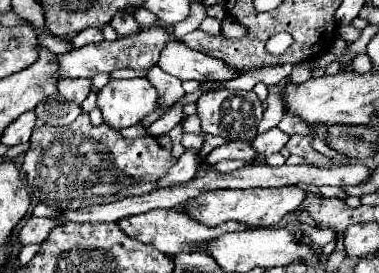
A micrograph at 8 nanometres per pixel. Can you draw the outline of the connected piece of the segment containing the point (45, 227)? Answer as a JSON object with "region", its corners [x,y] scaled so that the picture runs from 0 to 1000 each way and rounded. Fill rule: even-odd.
{"region":[[[82,791],[66,828],[50,842],[45,879],[55,901],[77,901],[77,894],[108,894],[124,857],[135,850],[135,835],[145,835],[150,821],[135,799],[92,799]]]}

